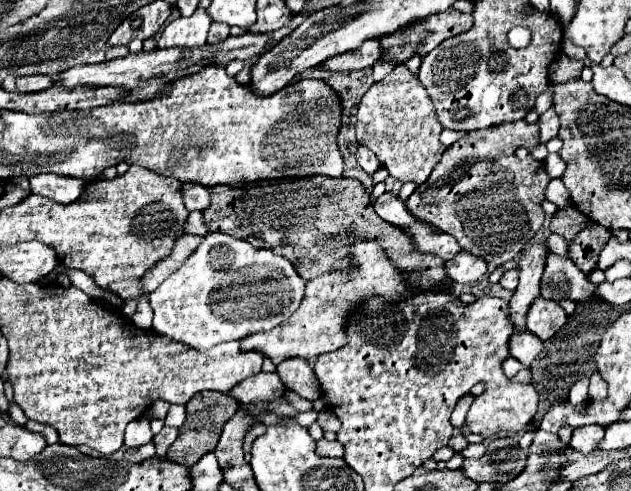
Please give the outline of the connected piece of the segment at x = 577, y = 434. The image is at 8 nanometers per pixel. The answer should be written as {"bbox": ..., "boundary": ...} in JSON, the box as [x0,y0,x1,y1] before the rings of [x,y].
{"bbox":[569,425,603,455],"boundary":[[[585,425],[585,427],[573,429],[569,445],[575,451],[587,455],[591,449],[595,449],[595,445],[599,443],[601,437],[603,437],[603,427],[599,427],[599,425]]]}

